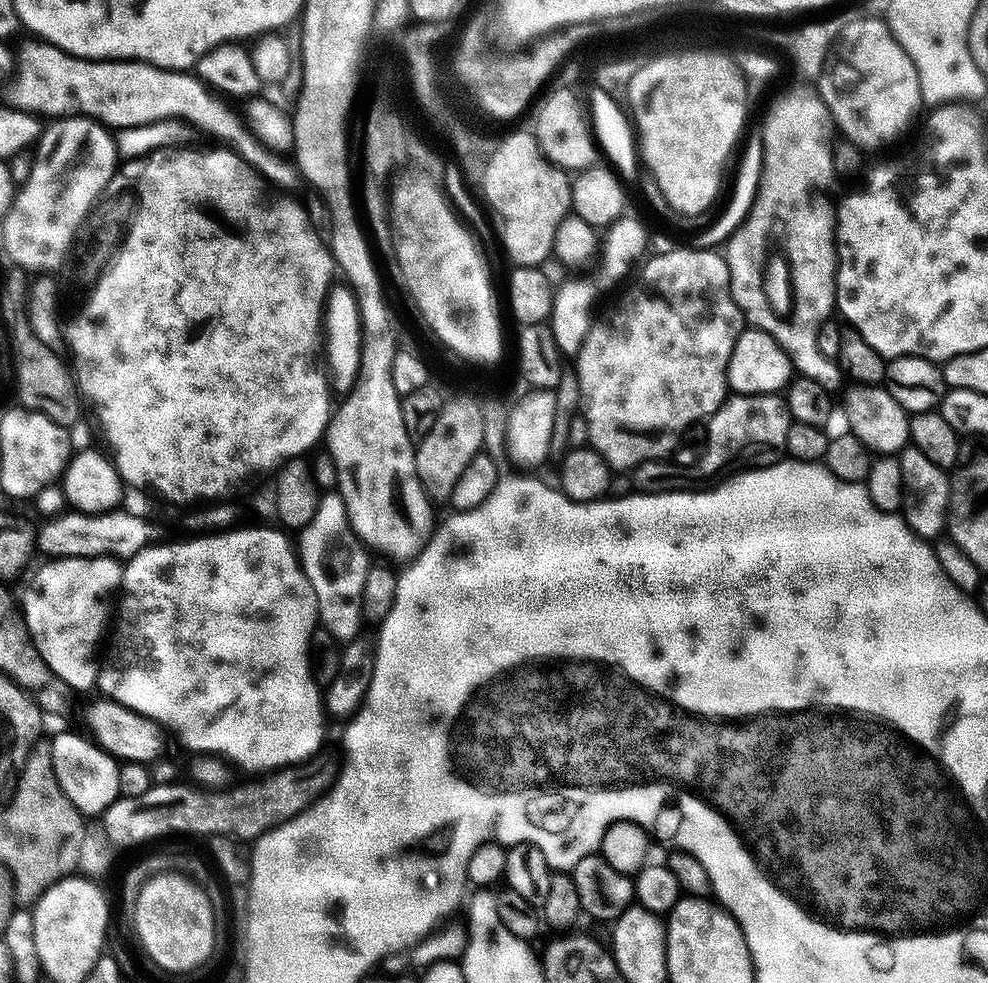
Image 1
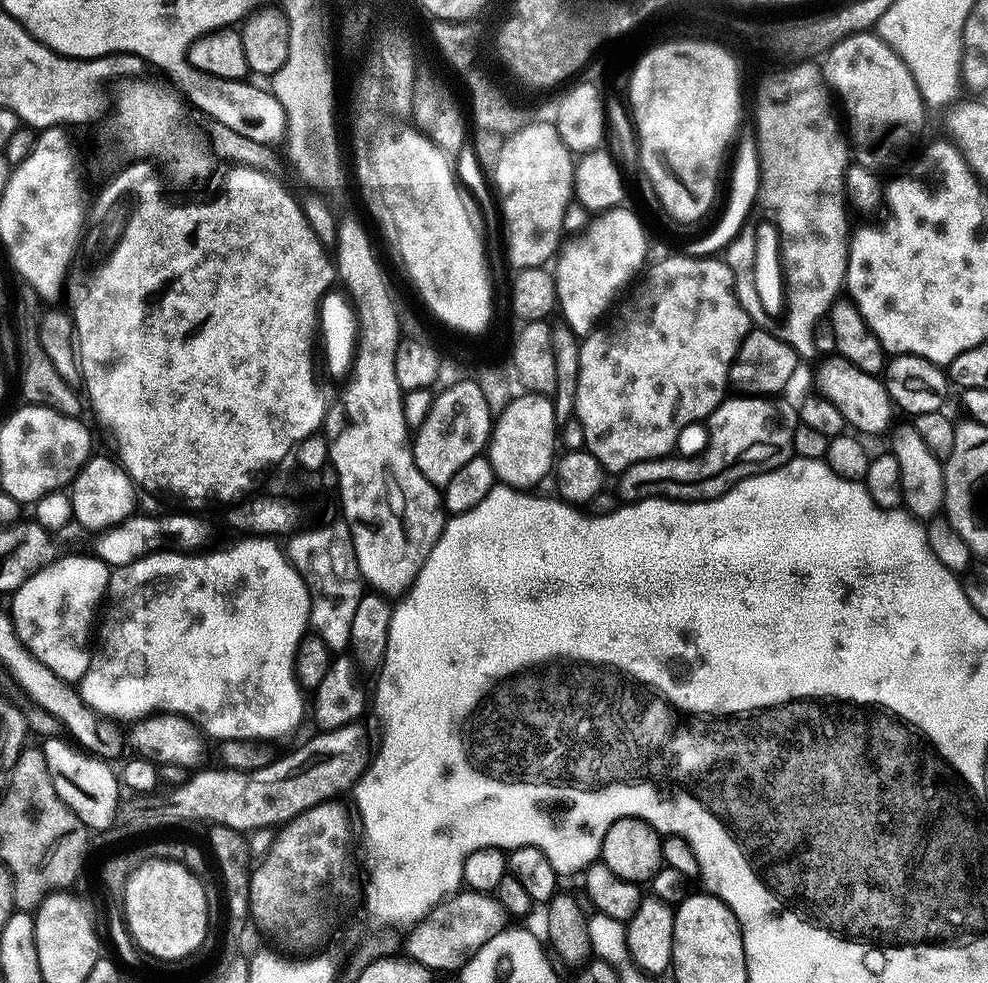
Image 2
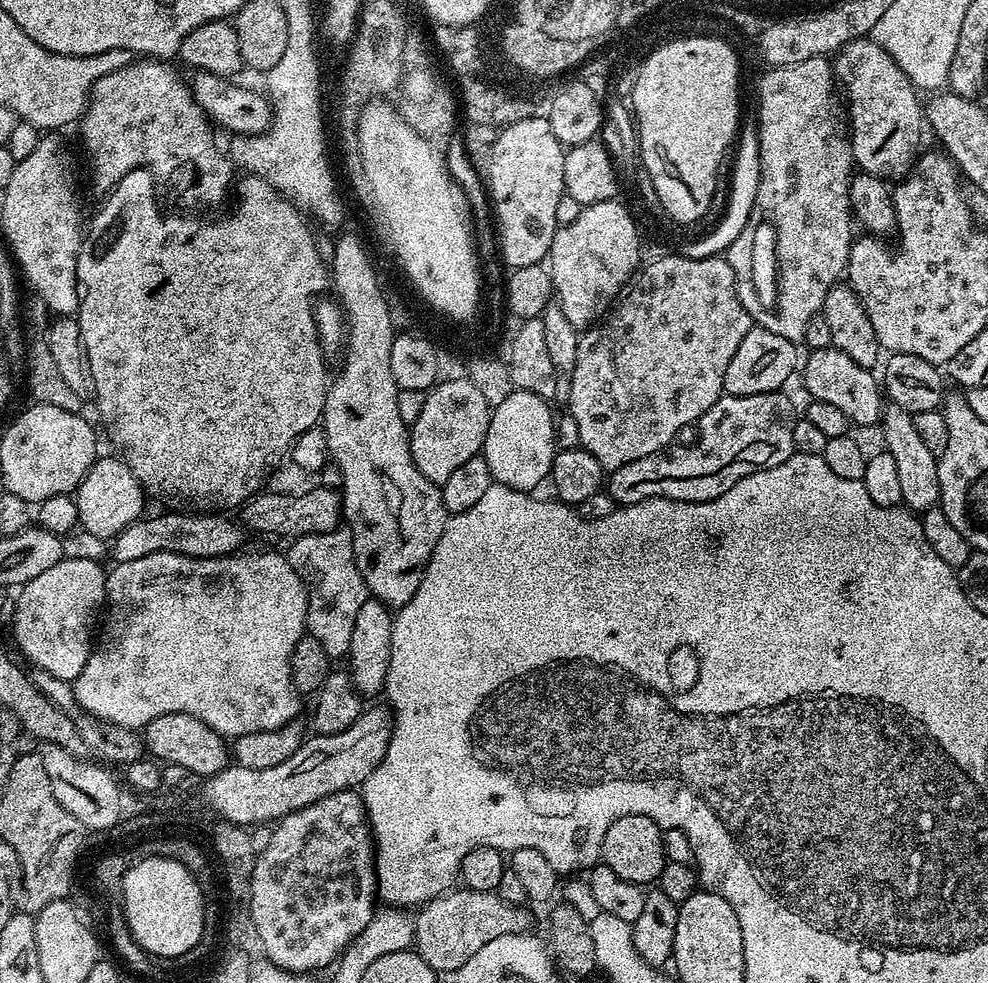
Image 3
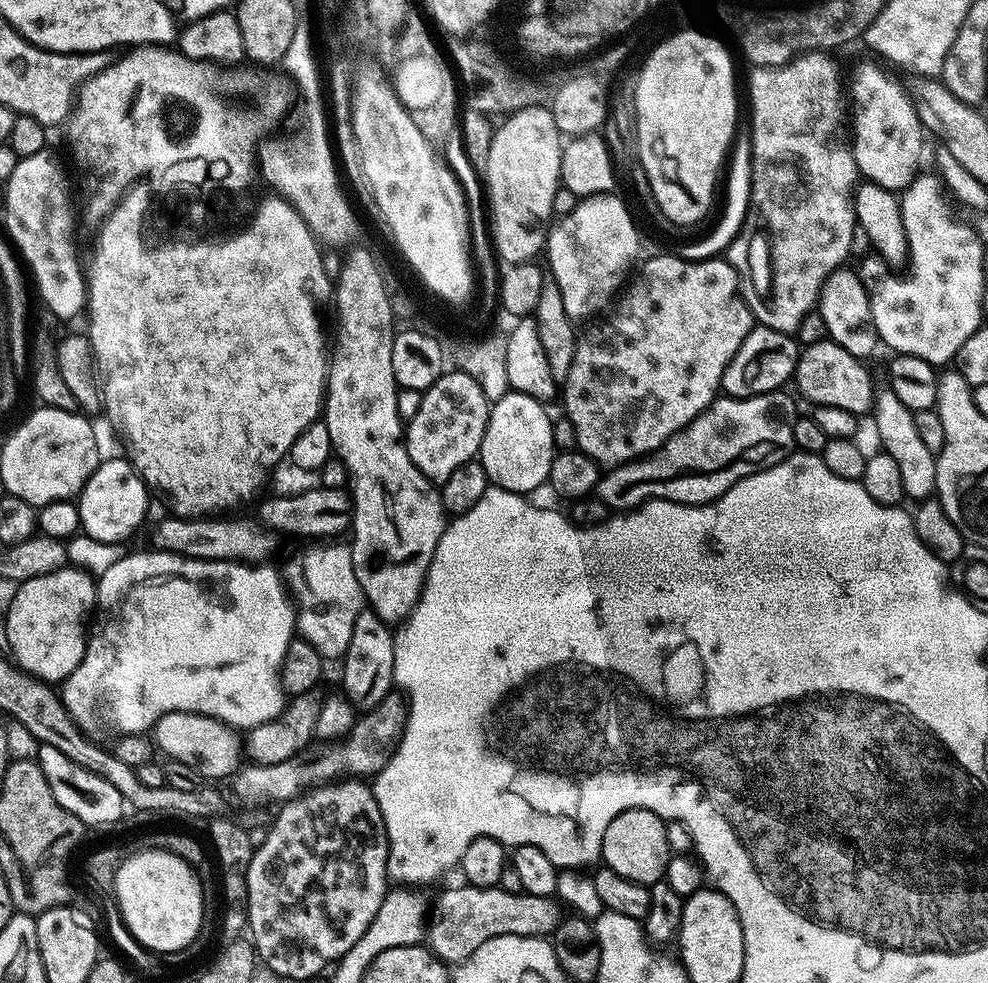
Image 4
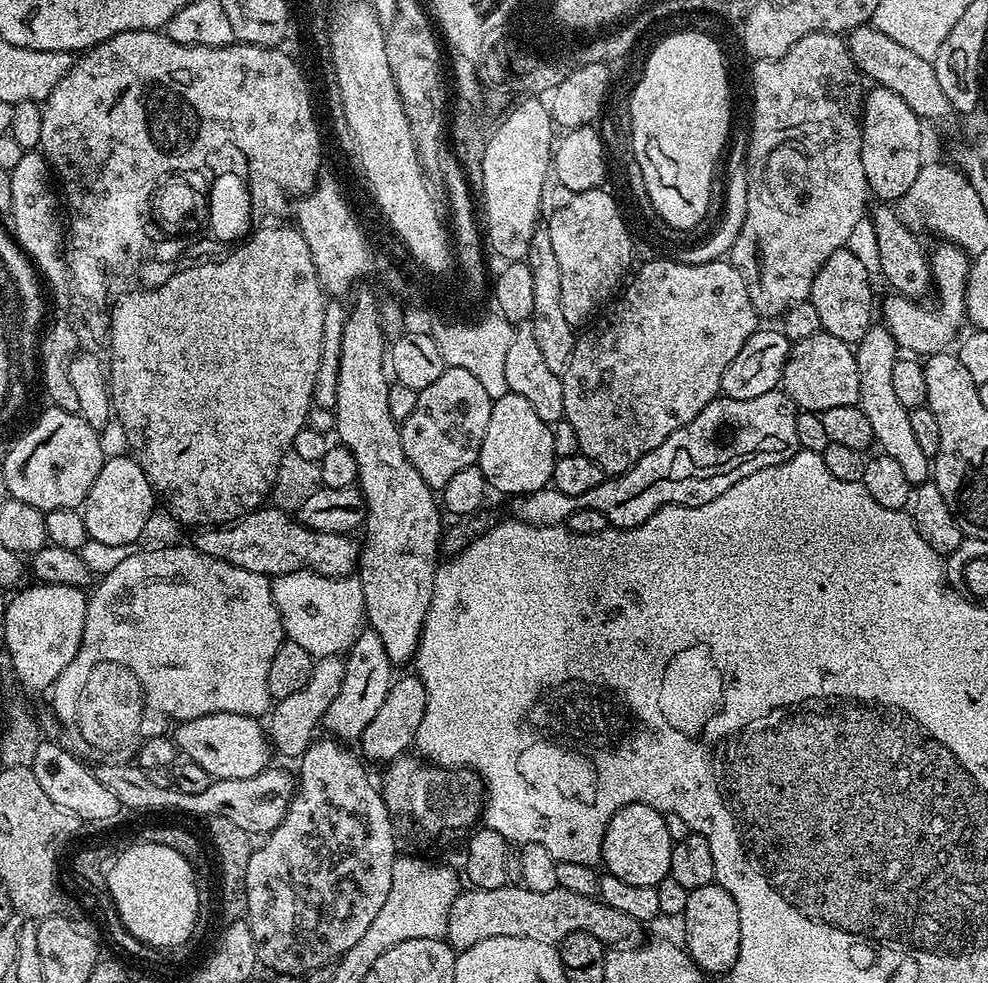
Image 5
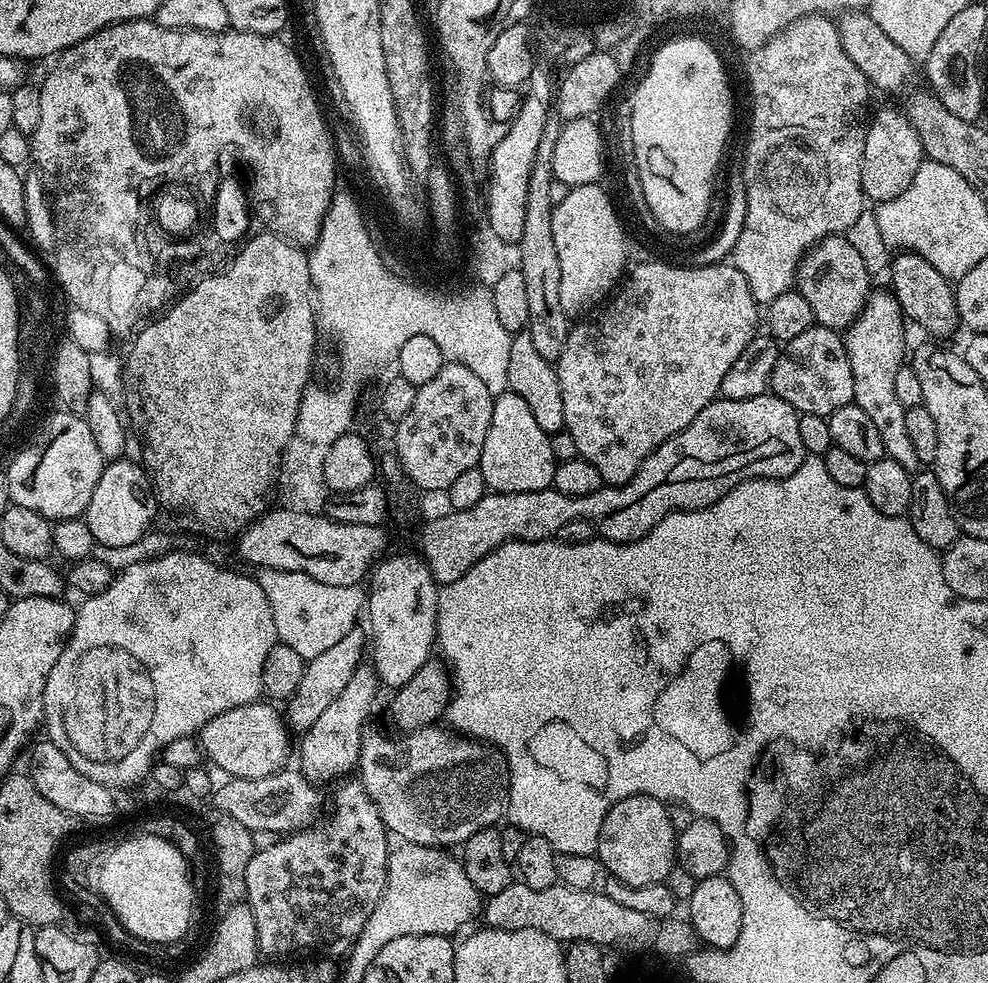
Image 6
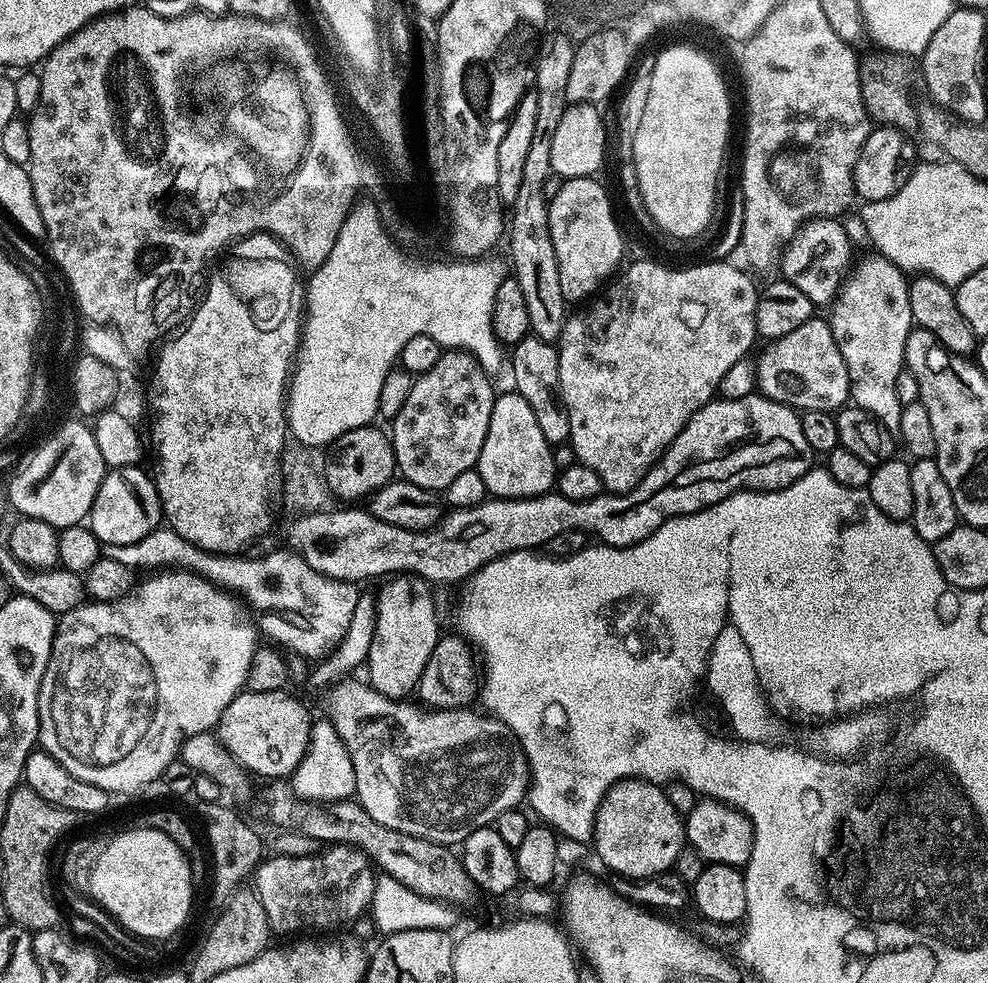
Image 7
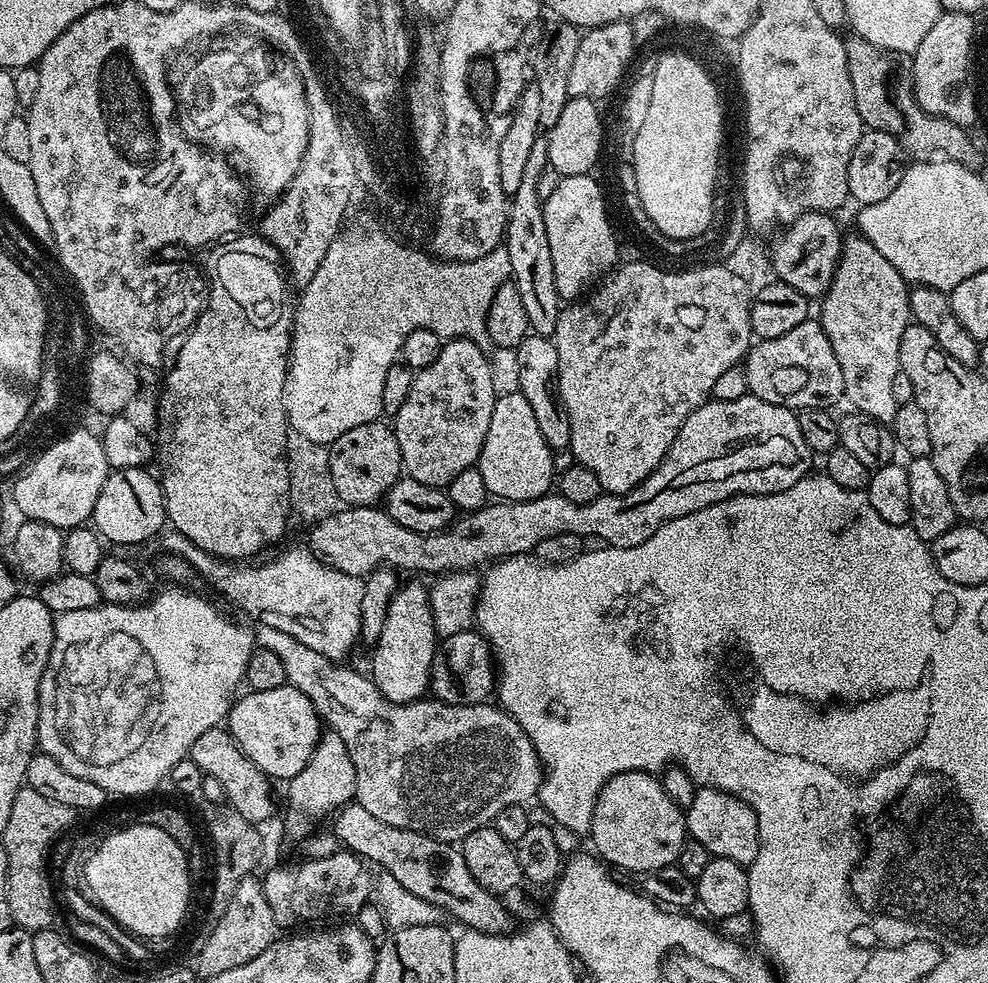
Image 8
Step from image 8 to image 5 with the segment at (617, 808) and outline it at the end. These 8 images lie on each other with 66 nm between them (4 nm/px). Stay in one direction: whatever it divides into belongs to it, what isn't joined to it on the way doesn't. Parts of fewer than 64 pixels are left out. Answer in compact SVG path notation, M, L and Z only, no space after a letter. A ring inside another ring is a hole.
M627 804L622 806L610 818L600 837L600 859L607 875L622 878L630 886L656 887L671 870L671 852L673 848L670 830L666 830L664 813L654 810L654 806L645 804Z

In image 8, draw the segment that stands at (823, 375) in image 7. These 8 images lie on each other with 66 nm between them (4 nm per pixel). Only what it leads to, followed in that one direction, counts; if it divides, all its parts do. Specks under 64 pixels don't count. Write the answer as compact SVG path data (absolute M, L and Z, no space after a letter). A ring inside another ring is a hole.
M816 318L803 320L782 338L756 340L742 367L748 373L749 393L774 406L793 410L828 408L844 395L842 366L838 366L834 346L830 346L830 338L826 338L826 330Z

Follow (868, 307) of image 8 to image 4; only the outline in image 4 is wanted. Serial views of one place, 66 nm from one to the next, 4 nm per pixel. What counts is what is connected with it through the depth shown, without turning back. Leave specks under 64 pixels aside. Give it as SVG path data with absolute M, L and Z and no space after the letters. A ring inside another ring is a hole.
M887 386L877 387L870 409L870 417L876 423L876 432L880 435L879 447L898 465L902 473L902 490L905 497L912 502L929 499L936 491L936 456L932 455L929 447L918 438L917 427L914 426L913 412L902 401L898 394Z

